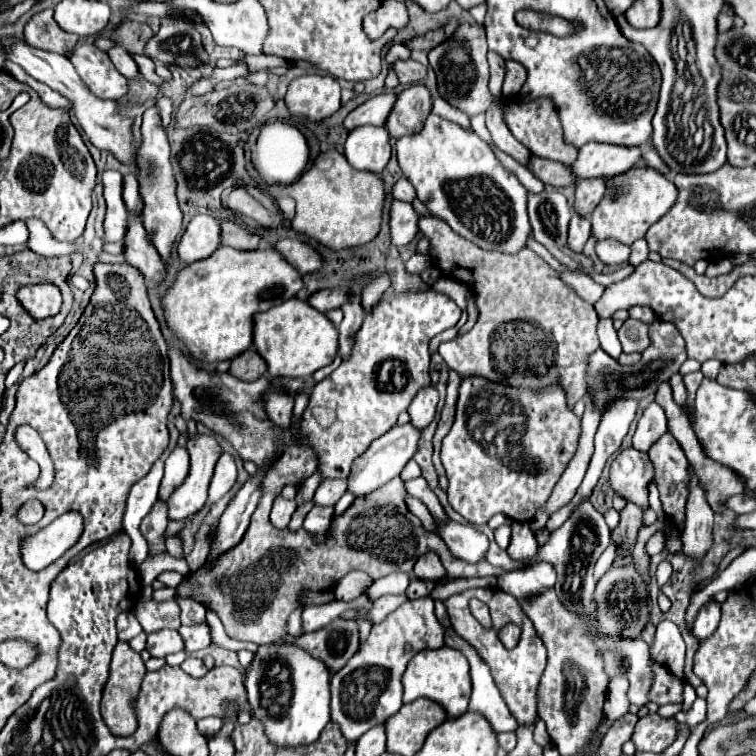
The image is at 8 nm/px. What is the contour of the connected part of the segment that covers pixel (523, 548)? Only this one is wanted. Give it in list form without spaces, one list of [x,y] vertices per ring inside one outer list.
[[[513,521],[511,523],[511,541],[509,541],[509,547],[507,547],[509,557],[513,557],[513,559],[523,557],[525,561],[533,563],[535,551],[537,551],[537,539],[535,539],[533,531],[529,529],[529,523]]]

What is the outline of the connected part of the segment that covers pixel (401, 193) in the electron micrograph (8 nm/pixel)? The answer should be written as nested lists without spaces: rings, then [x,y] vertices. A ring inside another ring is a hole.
[[[403,177],[403,179],[399,179],[399,181],[393,185],[393,197],[411,203],[413,197],[415,197],[415,189],[413,189],[413,185]]]

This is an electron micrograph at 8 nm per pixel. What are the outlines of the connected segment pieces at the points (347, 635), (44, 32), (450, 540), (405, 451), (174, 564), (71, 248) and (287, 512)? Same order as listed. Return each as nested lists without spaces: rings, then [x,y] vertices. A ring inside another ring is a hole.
[[[335,619],[327,627],[297,637],[297,647],[319,659],[331,673],[339,671],[357,651],[359,631],[355,621]]]
[[[43,9],[43,11],[35,13],[27,21],[23,37],[33,47],[61,53],[61,55],[71,53],[79,41],[77,35],[67,33],[57,25],[57,21],[53,19],[53,9]]]
[[[447,519],[443,523],[437,523],[437,533],[457,559],[463,559],[467,563],[485,561],[485,555],[489,551],[489,539],[475,525],[461,525]]]
[[[407,423],[407,425],[395,425],[383,437],[373,441],[369,445],[369,449],[353,461],[351,473],[347,477],[347,491],[353,493],[355,497],[365,497],[365,495],[373,493],[375,489],[379,489],[381,485],[385,485],[387,481],[391,481],[393,477],[397,477],[403,471],[405,463],[415,455],[419,435],[421,435],[421,431],[413,429],[413,425]]]
[[[165,553],[165,557],[149,557],[149,559],[145,559],[139,565],[137,573],[142,585],[151,585],[157,579],[157,575],[163,573],[163,571],[167,571],[167,569],[171,569],[171,571],[175,569],[175,571],[179,571],[185,578],[193,575],[193,571],[189,569],[189,565],[187,565],[185,559],[171,557],[169,553]]]
[[[29,219],[27,221],[27,227],[29,227],[29,249],[35,251],[35,253],[41,253],[43,257],[59,257],[62,255],[71,255],[79,250],[79,245],[71,243],[62,243],[55,240],[53,235],[49,233],[49,229],[45,229],[45,223],[43,221],[37,221],[37,219]]]
[[[281,495],[277,497],[277,501],[273,503],[271,512],[270,512],[270,521],[278,529],[285,529],[293,511],[297,509],[295,501],[285,501]]]

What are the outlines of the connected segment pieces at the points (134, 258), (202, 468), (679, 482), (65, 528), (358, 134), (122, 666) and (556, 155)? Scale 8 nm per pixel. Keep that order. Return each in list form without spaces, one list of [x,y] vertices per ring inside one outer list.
[[[137,211],[129,213],[123,255],[125,255],[125,261],[137,267],[151,283],[159,283],[163,279],[163,273],[165,273],[163,259],[159,257],[155,245],[149,241],[149,235]]]
[[[197,435],[189,439],[187,451],[191,455],[191,471],[187,481],[175,489],[169,505],[169,517],[183,519],[197,513],[207,501],[207,485],[213,475],[213,465],[221,455],[221,447],[217,437],[213,435]]]
[[[667,431],[665,435],[659,437],[659,441],[649,449],[649,459],[653,461],[655,465],[655,479],[657,479],[657,487],[659,487],[659,493],[661,493],[661,503],[663,503],[663,509],[667,513],[667,517],[675,519],[681,527],[683,527],[683,521],[685,521],[685,489],[687,489],[687,457],[681,449],[681,445],[677,443],[677,439]]]
[[[77,511],[63,513],[49,527],[41,529],[37,535],[21,541],[23,563],[29,569],[45,569],[69,547],[73,547],[81,537],[81,533],[83,533],[83,517]]]
[[[371,125],[353,129],[345,141],[345,157],[355,169],[379,175],[391,157],[387,131]]]
[[[117,643],[115,651],[113,651],[113,661],[111,661],[111,675],[109,681],[103,689],[103,699],[101,699],[101,715],[103,721],[107,723],[107,727],[113,731],[113,735],[119,737],[127,737],[133,735],[137,731],[137,695],[139,695],[139,685],[141,685],[141,677],[145,675],[145,665],[143,659],[137,651],[133,651],[129,647],[129,643]]]
[[[517,97],[505,99],[505,121],[513,133],[513,137],[523,143],[531,153],[537,157],[553,159],[565,165],[571,165],[573,157],[577,155],[577,149],[567,147],[563,143],[563,133],[561,133],[561,123],[557,117],[557,111],[553,109],[553,103],[549,99],[537,99],[531,103],[521,103]]]

